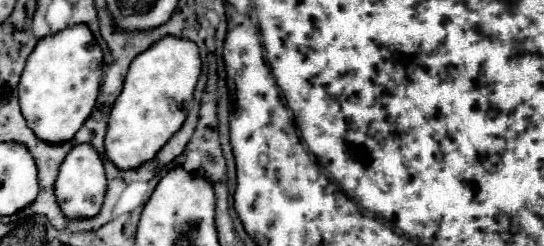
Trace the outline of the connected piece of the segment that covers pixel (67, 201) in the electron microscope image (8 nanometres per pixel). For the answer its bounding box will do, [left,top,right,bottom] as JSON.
[54,145,106,219]

